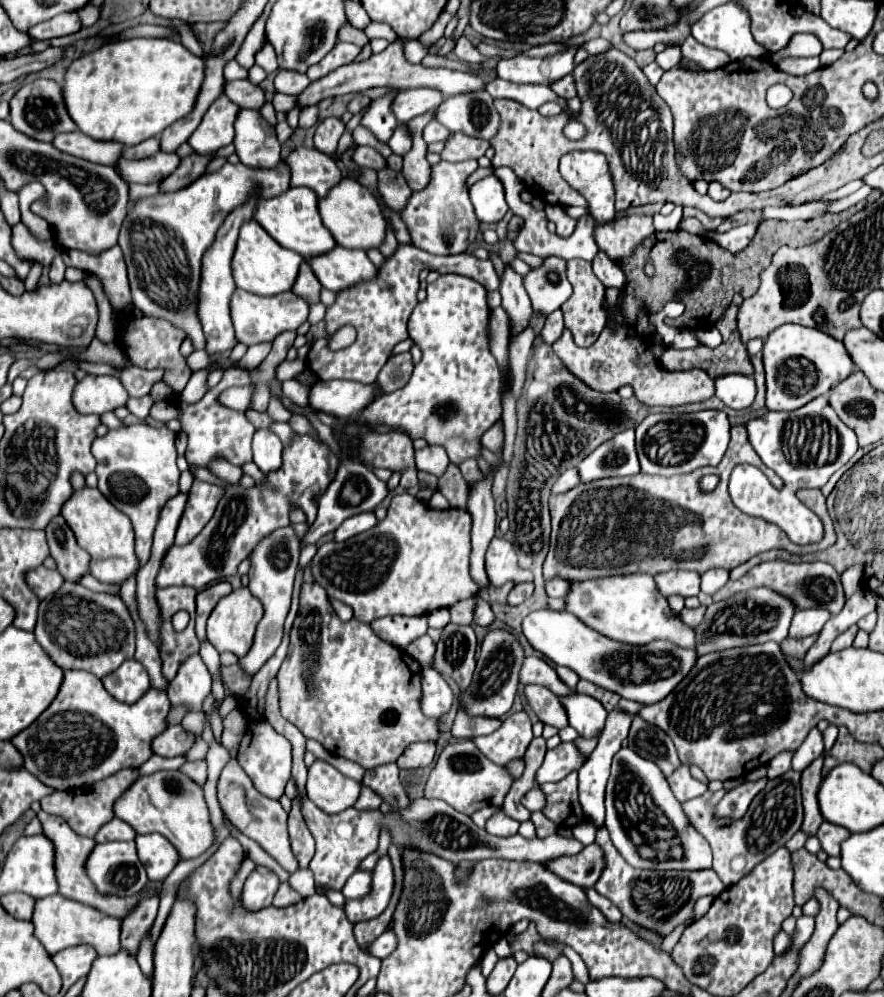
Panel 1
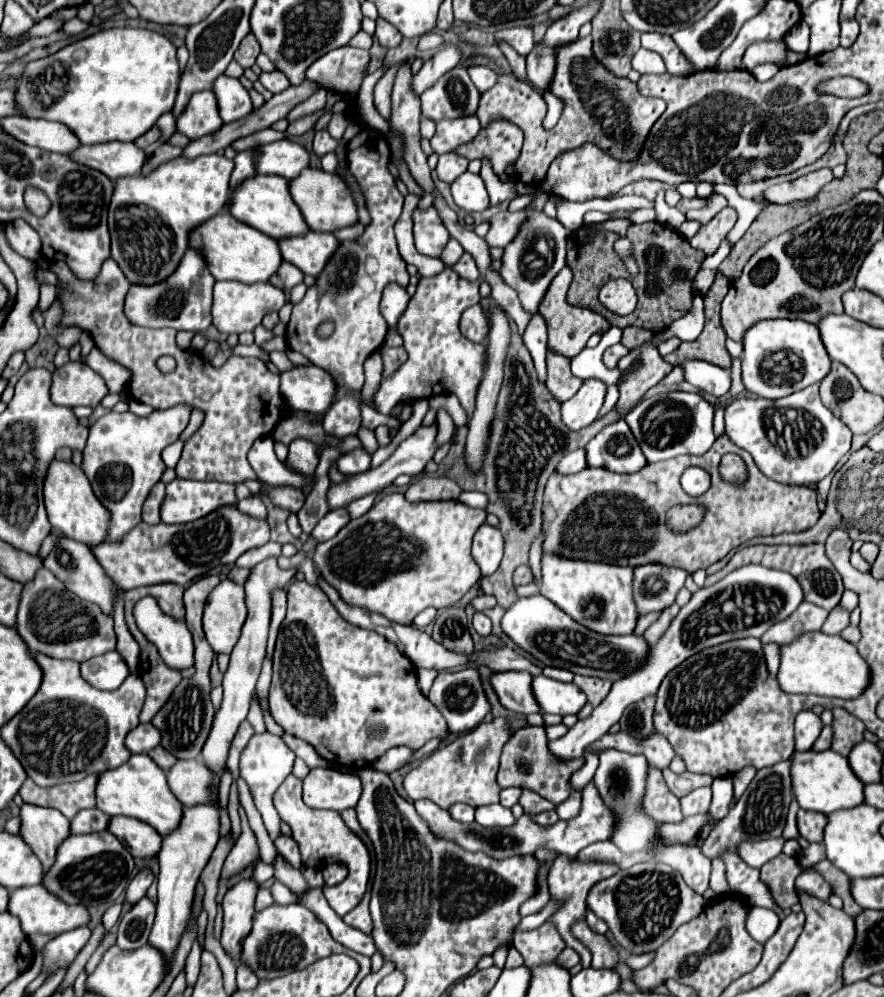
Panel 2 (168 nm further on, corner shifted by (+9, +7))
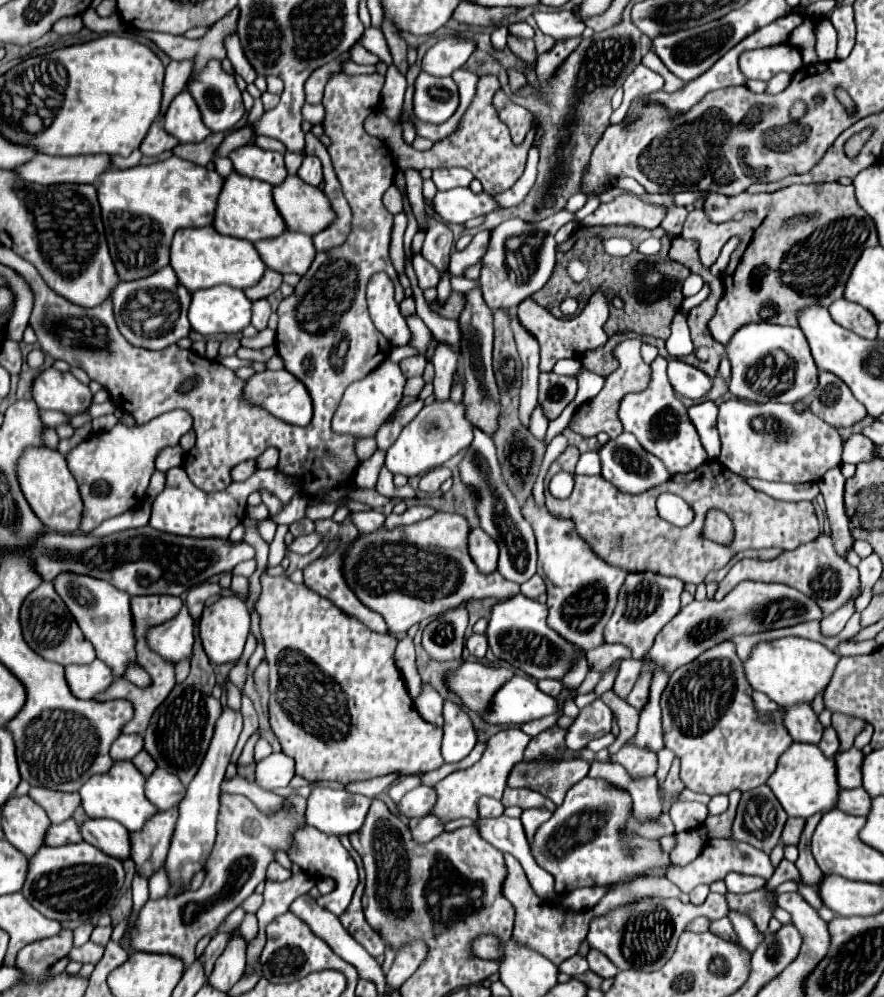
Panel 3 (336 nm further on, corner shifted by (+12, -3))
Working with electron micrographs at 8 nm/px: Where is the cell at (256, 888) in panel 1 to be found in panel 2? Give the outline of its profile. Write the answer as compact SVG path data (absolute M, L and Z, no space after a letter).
M244 878L236 882L222 900L224 928L220 942L234 960L238 960L240 944L250 932L256 894L258 894L258 882L254 878Z

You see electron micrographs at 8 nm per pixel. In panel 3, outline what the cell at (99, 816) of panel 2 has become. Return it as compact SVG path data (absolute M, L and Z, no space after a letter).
M71 818L61 824L51 824L45 834L45 846L63 846L79 840L83 840L79 834L79 824Z

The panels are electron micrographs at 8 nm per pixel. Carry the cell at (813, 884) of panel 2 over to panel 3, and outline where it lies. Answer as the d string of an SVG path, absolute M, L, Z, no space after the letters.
M813 814L811 818L807 818L805 828L803 828L803 832L801 832L801 840L799 840L799 844L797 844L797 848L799 848L799 858L797 858L795 866L799 868L803 882L809 884L809 886L817 886L819 876L821 876L821 870L819 870L819 866L817 866L817 862L813 860L813 854L811 854L811 834L813 834L815 826L819 824L821 816L823 816L823 814Z

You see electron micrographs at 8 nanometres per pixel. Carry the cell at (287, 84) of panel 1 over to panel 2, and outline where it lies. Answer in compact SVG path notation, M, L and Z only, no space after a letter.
M272 70L272 72L262 72L260 74L260 82L266 90L270 90L272 94L278 94L282 90L286 90L290 86L290 80L286 78L284 72L280 70Z

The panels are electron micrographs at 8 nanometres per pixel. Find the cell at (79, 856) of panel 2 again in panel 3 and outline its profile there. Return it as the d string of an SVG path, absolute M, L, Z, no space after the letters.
M87 842L57 848L43 846L29 858L27 878L21 894L35 910L39 910L47 918L59 922L97 922L101 914L109 914L115 906L117 896L123 888L123 880L123 864Z

